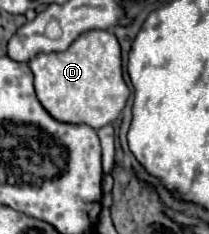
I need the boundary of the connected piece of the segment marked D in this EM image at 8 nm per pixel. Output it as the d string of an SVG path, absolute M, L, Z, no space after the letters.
M86 31L62 53L38 53L28 61L42 107L58 121L100 129L124 109L130 89L122 79L120 45L110 31Z

